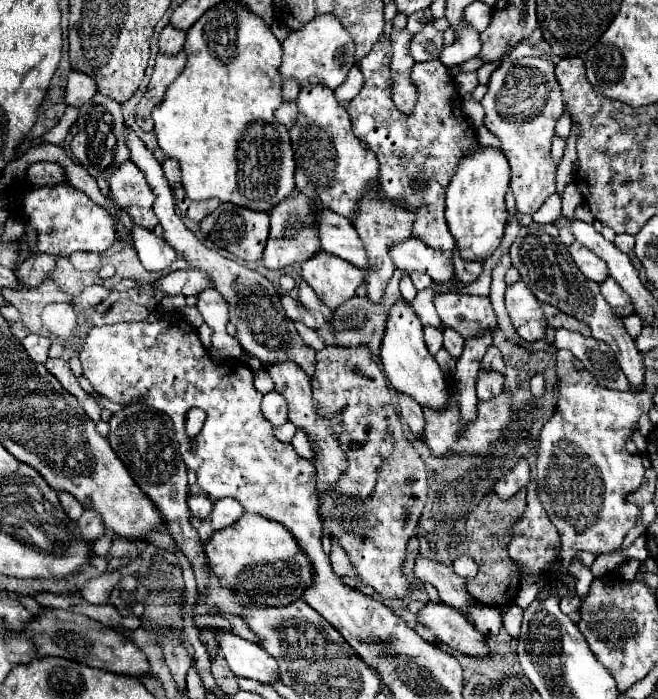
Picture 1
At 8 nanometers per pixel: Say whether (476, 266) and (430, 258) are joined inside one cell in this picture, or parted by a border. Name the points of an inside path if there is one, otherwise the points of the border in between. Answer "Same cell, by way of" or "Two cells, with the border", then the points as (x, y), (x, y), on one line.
Two cells, with the border (456, 251), (454, 253), (453, 258), (453, 272), (456, 272), (457, 280), (460, 280), (461, 282), (463, 282), (463, 284)

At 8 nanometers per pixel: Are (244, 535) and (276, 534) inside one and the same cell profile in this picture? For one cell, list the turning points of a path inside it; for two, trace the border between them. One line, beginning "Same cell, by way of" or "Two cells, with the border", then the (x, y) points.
Same cell, by way of (260, 533)

